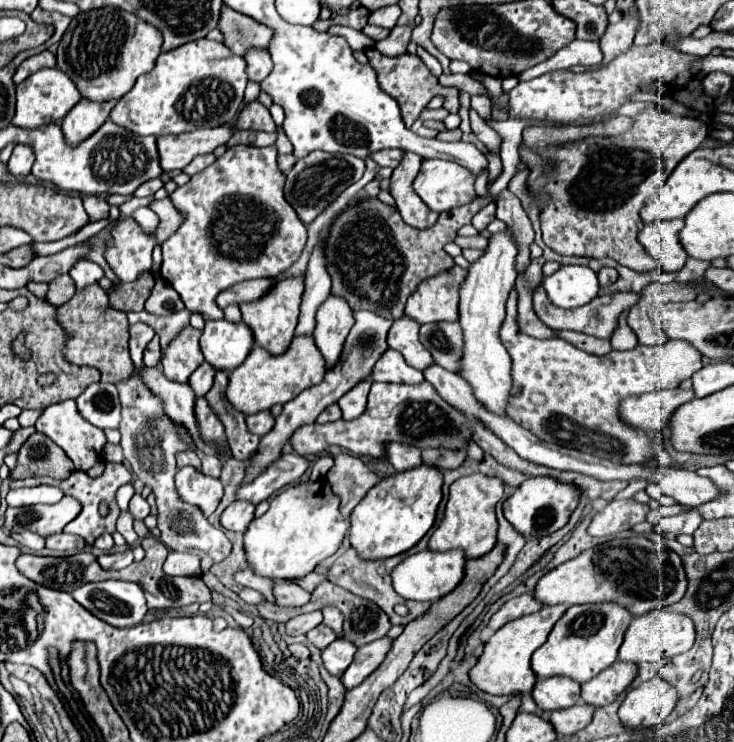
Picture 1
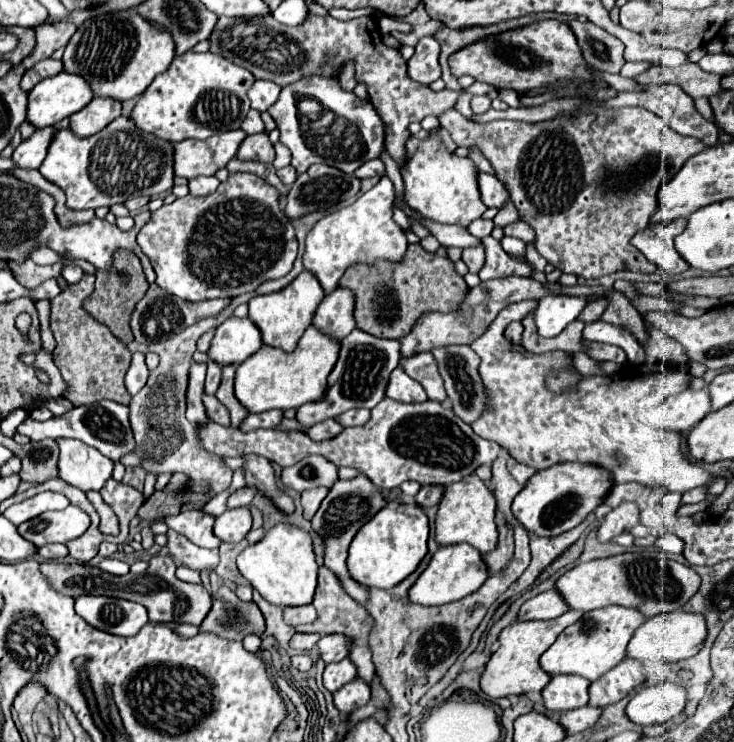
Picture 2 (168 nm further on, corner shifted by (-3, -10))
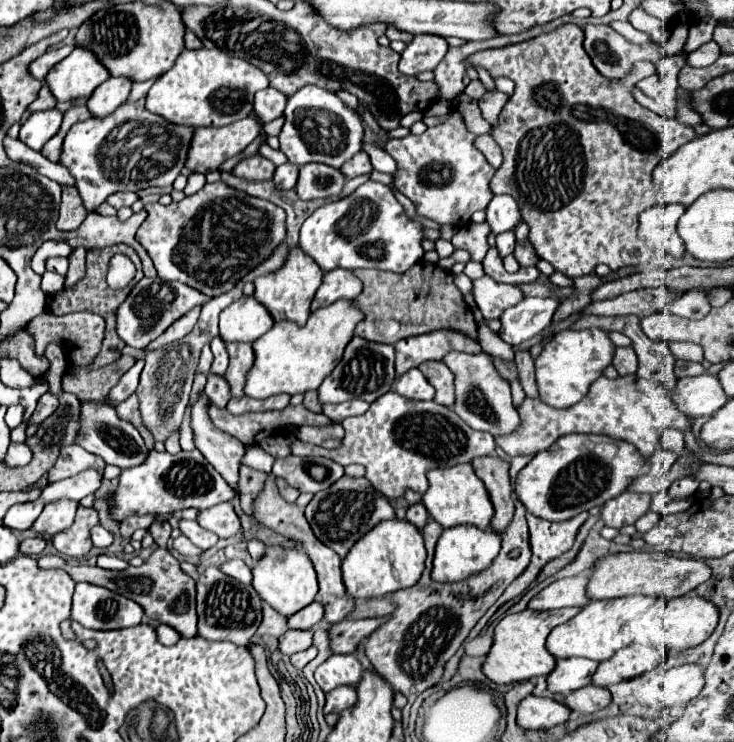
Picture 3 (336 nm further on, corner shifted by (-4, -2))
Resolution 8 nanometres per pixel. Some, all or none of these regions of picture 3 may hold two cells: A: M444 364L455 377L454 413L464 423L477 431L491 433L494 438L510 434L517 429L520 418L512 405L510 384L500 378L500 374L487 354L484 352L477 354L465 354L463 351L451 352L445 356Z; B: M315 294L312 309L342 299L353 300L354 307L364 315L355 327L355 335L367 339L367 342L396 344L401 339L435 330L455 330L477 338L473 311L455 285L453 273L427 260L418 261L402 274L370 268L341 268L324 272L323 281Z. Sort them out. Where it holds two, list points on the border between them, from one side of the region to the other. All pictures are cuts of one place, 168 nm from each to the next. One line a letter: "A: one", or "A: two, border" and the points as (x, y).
A: one
B: two, border (353, 270), (353, 274), (362, 285), (360, 292), (353, 300)

